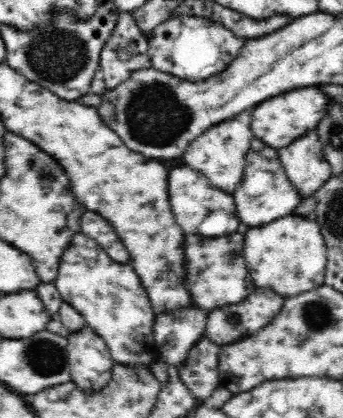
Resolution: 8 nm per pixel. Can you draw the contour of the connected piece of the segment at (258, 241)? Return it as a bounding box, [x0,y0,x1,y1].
[243,214,327,299]

